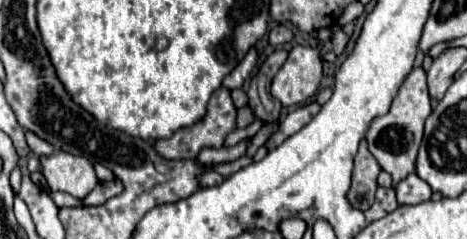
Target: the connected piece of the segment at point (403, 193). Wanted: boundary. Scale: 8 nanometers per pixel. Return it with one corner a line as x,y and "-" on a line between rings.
409,174
395,186
397,192
397,202
399,204
419,204
431,198
431,188
427,182
423,182
417,174

